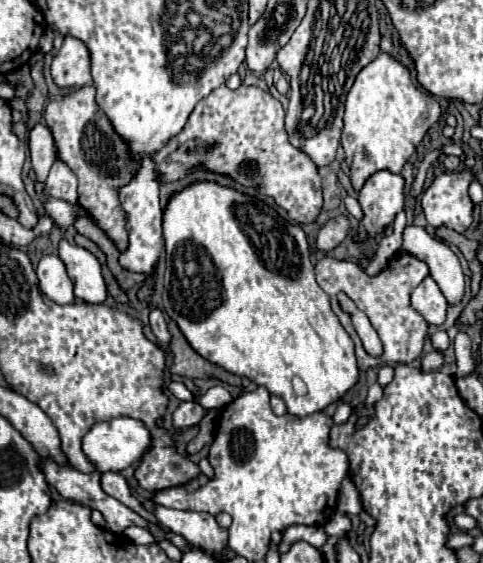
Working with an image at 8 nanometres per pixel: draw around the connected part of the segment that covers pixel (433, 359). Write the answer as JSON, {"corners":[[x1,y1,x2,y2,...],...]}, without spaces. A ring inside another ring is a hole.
{"corners":[[433,350,433,352,429,352,429,354,425,354,421,358,421,372,425,372,425,374,435,372,435,370,441,368,441,364,443,364,443,354]]}

